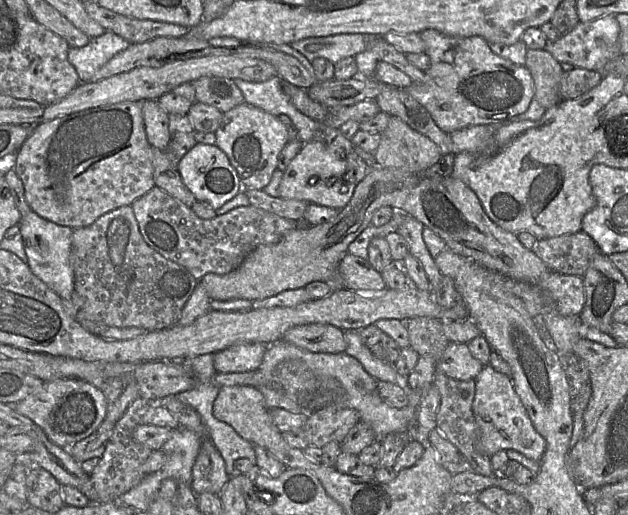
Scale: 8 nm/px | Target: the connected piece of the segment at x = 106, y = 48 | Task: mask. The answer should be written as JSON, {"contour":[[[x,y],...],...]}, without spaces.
{"contour":[[[106,31],[80,48],[69,48],[68,61],[75,68],[80,83],[90,82],[93,75],[119,52],[131,44],[121,36]]]}

